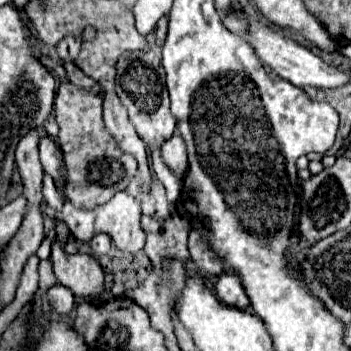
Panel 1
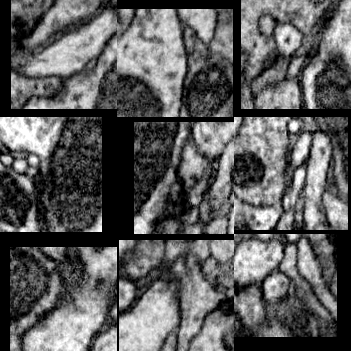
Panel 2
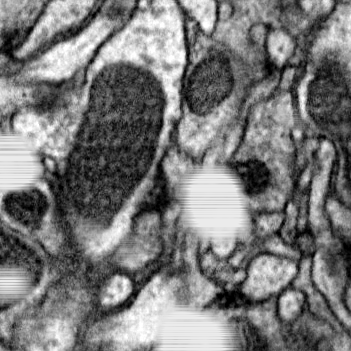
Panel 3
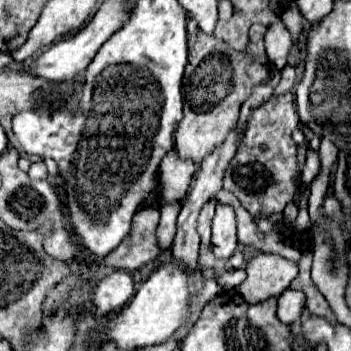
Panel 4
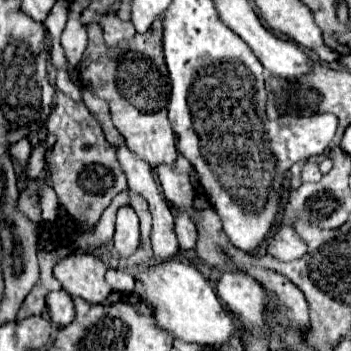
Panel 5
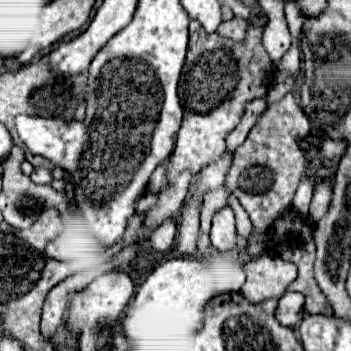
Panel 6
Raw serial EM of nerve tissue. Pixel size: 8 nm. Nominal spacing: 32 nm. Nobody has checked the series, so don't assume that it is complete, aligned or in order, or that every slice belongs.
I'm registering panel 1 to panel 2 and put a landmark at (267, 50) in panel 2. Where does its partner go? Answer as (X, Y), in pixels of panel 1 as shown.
(90, 59)

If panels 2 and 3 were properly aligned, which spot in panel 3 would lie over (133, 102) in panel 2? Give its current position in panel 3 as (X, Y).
(134, 94)

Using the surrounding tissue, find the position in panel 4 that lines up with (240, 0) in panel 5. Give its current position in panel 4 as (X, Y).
(110, 0)

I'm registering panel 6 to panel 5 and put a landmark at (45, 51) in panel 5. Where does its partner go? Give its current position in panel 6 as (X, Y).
(305, 51)

